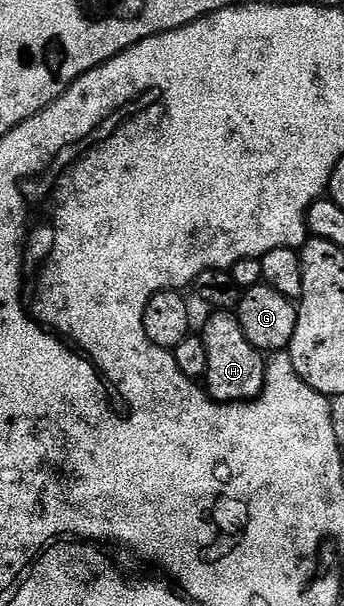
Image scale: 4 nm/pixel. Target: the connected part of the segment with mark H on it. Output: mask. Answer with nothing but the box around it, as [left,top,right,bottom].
[204,310,267,402]

